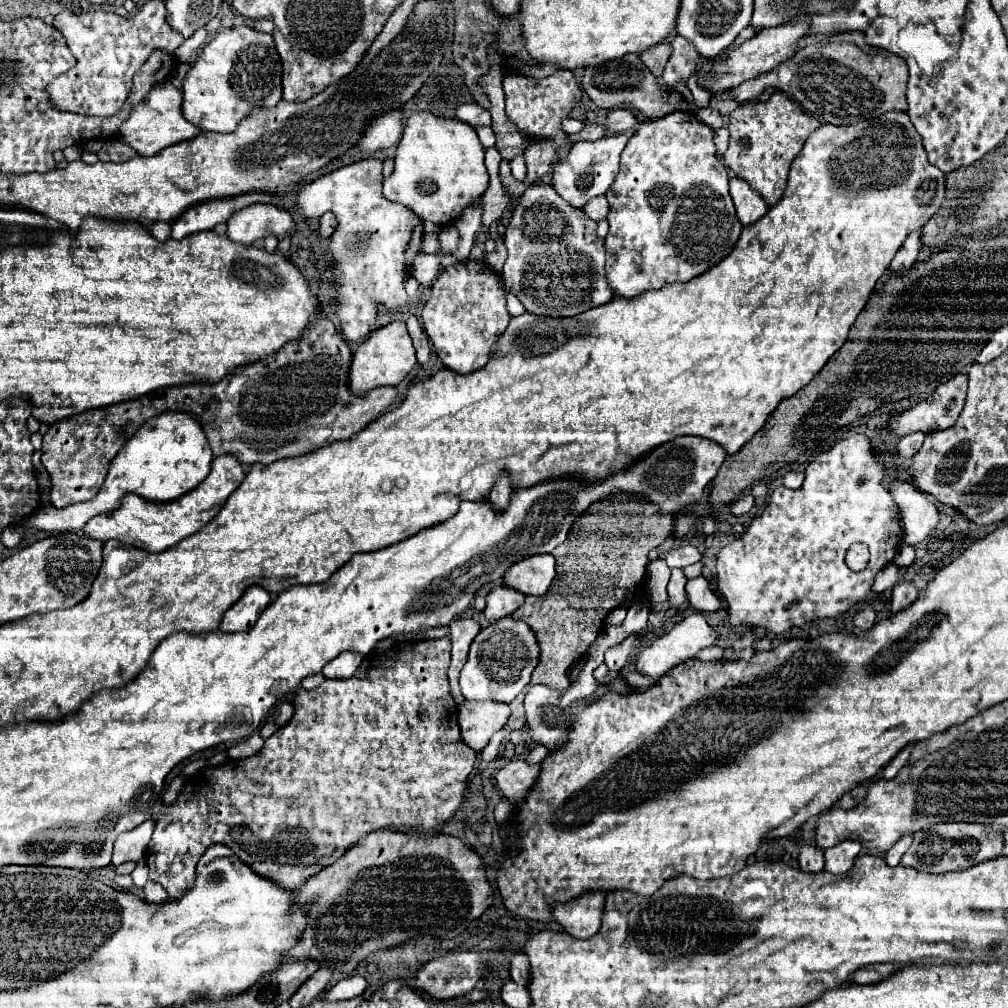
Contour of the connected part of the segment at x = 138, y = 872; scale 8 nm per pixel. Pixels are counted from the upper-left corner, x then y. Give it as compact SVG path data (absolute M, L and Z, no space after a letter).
M141 859L139 865L137 865L135 871L133 871L133 883L135 883L137 887L145 887L145 883L147 883L147 879L149 879L147 875L149 875L149 867L147 867L145 859Z

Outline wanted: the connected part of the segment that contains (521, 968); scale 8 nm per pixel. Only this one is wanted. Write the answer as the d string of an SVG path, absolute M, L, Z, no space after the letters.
M517 953L508 961L509 977L517 984L527 985L530 979L530 963L525 954Z

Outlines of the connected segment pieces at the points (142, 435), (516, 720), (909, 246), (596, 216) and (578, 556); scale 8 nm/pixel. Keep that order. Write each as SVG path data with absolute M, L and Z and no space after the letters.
M167 411L165 415L157 415L157 419L149 419L149 423L137 429L129 443L125 443L125 447L111 461L105 485L95 499L85 501L79 507L69 505L63 509L43 505L33 515L23 519L23 527L35 527L43 531L81 529L89 517L115 509L119 499L129 491L151 501L173 501L179 495L195 489L207 477L211 461L213 453L209 451L209 441L205 439L201 423L197 423L197 415L181 415L181 411Z
M519 695L513 703L511 703L511 717L507 721L507 729L521 729L525 727L525 711L523 711L523 697L525 695Z
M921 231L911 233L911 235L905 239L903 247L897 251L895 259L891 261L889 271L891 271L893 275L905 275L905 273L915 265L921 247L923 247L923 245L921 245Z
M595 197L595 199L591 199L583 209L585 209L585 213L587 213L593 221L601 221L601 219L605 219L607 213L609 213L609 205L607 205L607 199L605 199L605 197Z
M613 493L599 503L593 503L579 519L573 523L565 543L561 543L553 557L557 559L557 577L553 579L549 591L543 597L527 597L525 603L513 613L513 619L529 623L531 631L535 633L537 645L541 647L541 659L531 675L531 683L545 683L555 689L567 689L569 685L569 667L587 655L593 641L603 631L605 617L621 607L629 595L641 593L641 587L647 577L647 563L649 551L661 545L671 531L671 519L665 519L649 501L629 493Z

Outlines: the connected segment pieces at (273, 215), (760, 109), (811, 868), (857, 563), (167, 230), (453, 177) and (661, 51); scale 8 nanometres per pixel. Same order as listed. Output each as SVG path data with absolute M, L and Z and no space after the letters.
M249 205L231 215L227 227L227 237L243 245L253 245L269 235L283 239L297 229L293 217L275 205Z
M775 91L769 101L747 101L739 105L729 115L729 131L731 141L725 151L725 165L741 179L749 183L771 207L781 199L785 191L787 171L791 161L801 151L805 139L819 127L821 123L803 113L795 101L791 101L783 91Z
M805 845L799 853L799 867L807 873L823 871L823 851L817 845Z
M861 543L853 544L846 554L846 563L853 571L861 571L867 566L868 547Z
M153 223L149 227L149 233L159 239L159 241L165 241L169 235L171 235L171 225L169 223Z
M419 111L407 119L403 137L395 153L395 169L383 181L383 195L389 201L403 203L423 221L451 225L461 211L489 185L483 163L485 149L475 129L459 119L443 119L433 113Z
M657 43L657 45L653 45L653 47L649 47L647 51L643 51L641 53L641 61L645 63L645 67L655 75L655 77L661 77L661 73L663 73L663 67L665 67L665 63L667 63L667 59L669 59L669 53L671 53L671 47L669 47L669 43Z

